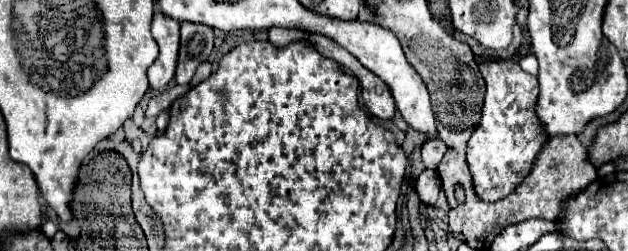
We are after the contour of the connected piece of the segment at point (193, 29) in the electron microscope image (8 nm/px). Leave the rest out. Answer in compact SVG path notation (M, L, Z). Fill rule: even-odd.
M194 22L180 24L180 54L176 68L176 82L188 84L196 68L208 60L214 48L214 30Z

